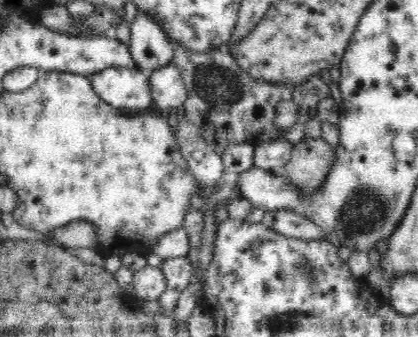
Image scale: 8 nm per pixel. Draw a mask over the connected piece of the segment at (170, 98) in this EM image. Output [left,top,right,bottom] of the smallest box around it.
[149,63,187,118]

